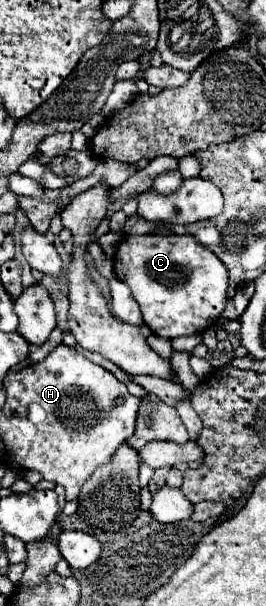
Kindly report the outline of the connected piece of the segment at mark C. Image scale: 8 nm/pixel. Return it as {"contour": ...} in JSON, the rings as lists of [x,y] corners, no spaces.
{"contour":[[[176,234],[124,236],[114,256],[114,270],[116,278],[130,286],[146,326],[168,340],[208,330],[228,302],[226,266],[196,238]]]}

